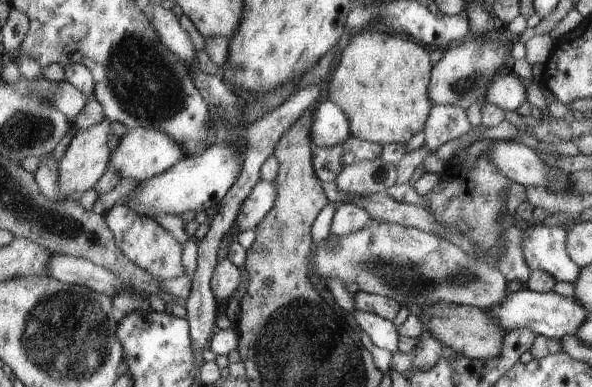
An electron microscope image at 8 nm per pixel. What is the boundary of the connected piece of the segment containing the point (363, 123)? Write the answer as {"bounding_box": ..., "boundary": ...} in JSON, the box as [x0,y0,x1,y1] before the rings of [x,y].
{"bounding_box":[327,29,433,145],"boundary":[[[363,29],[359,30],[359,33],[355,33],[353,37],[351,35],[342,45],[342,57],[339,57],[339,63],[335,67],[335,71],[331,72],[331,77],[329,77],[329,83],[327,83],[328,99],[336,104],[339,104],[349,115],[351,135],[359,138],[360,140],[366,142],[378,143],[379,145],[391,145],[391,144],[405,144],[411,137],[417,132],[421,132],[426,125],[426,121],[430,115],[433,103],[428,95],[428,89],[430,85],[429,75],[431,73],[431,59],[429,59],[429,53],[425,47],[421,47],[420,43],[415,43],[415,40],[409,37],[400,37],[398,35],[388,35],[384,33],[375,32],[373,29]]]}

